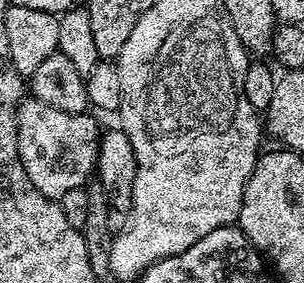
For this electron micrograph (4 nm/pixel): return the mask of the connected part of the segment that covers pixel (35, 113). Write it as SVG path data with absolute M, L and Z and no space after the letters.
M30 96L18 106L18 151L28 180L49 198L60 200L64 192L81 190L91 181L98 165L100 129L93 113L69 114Z

